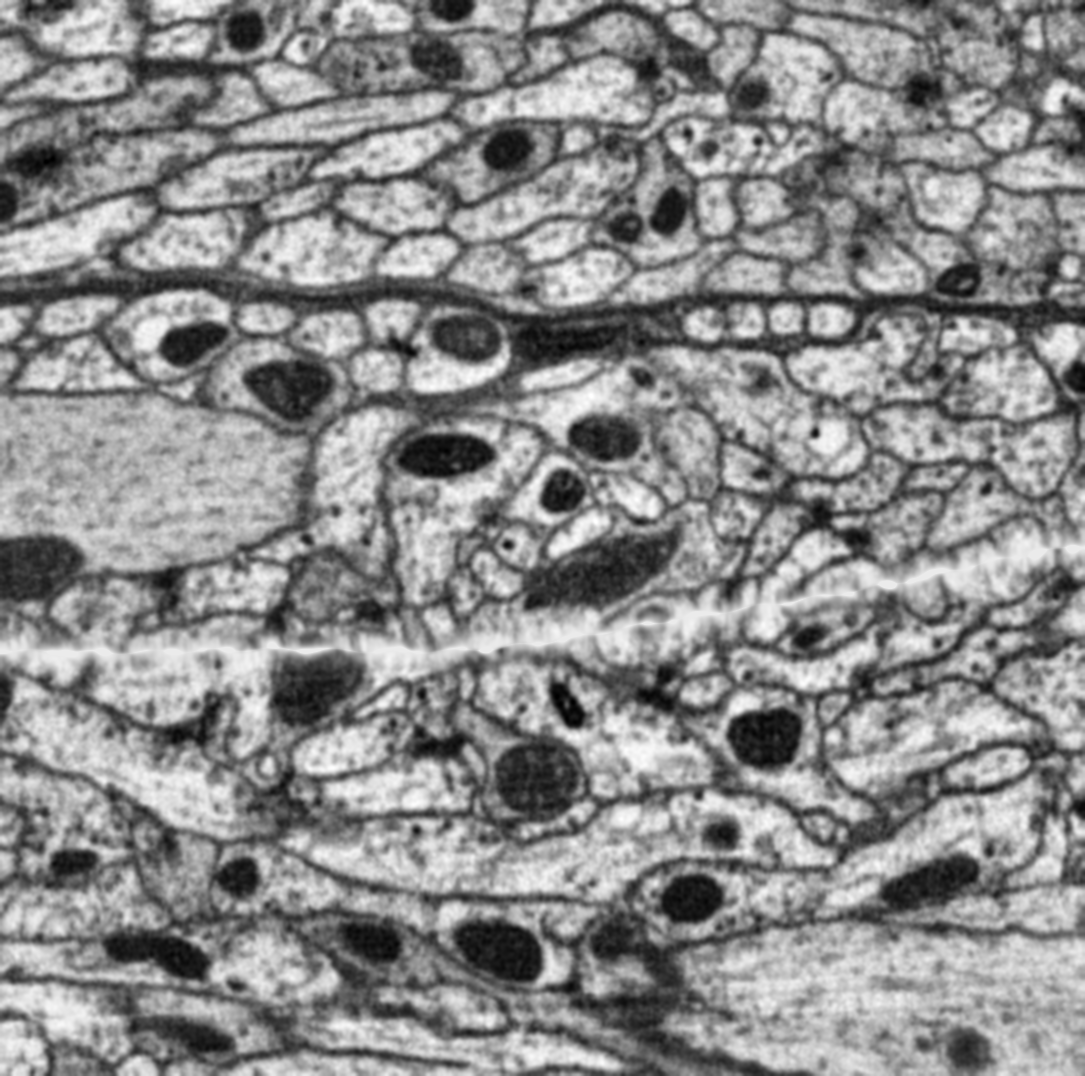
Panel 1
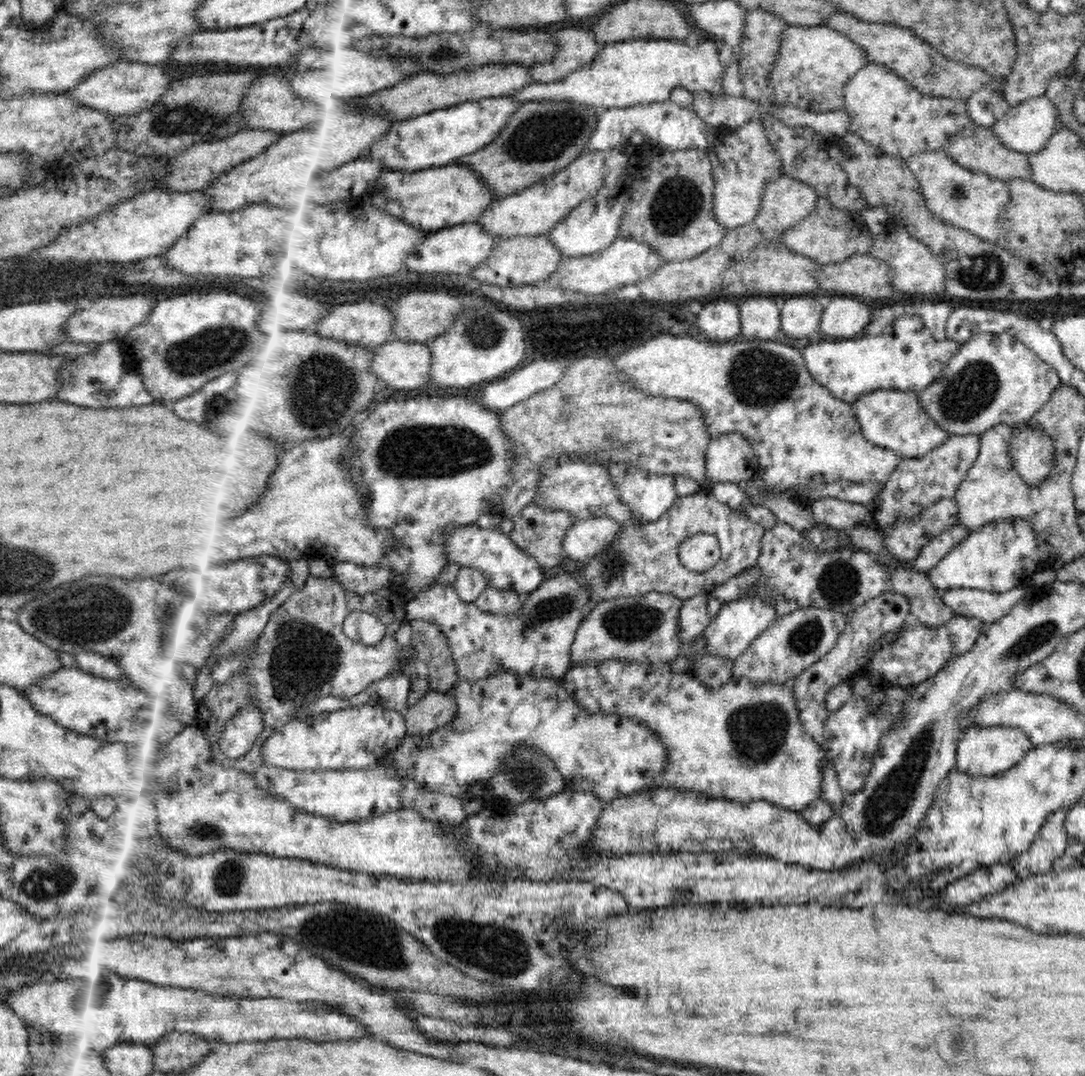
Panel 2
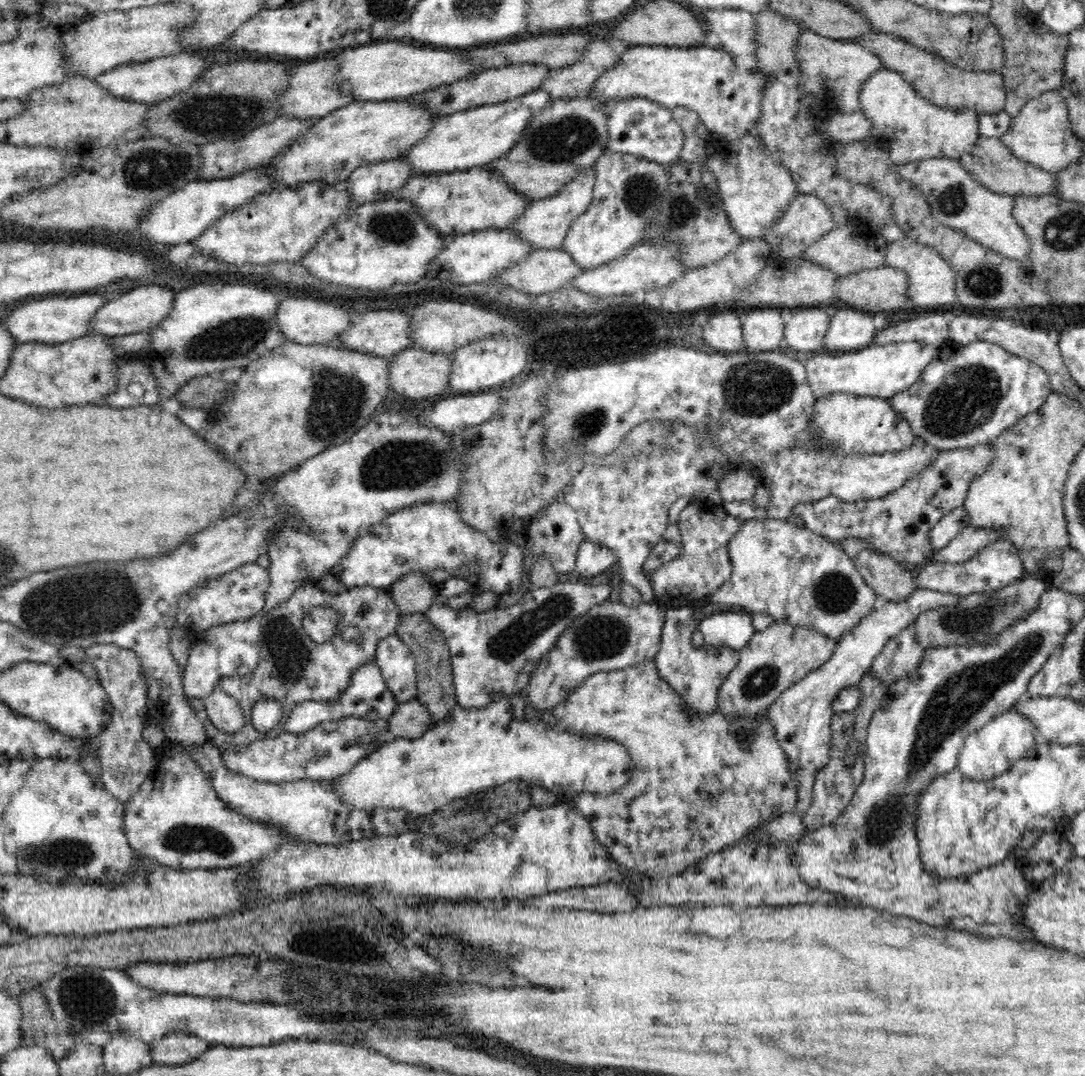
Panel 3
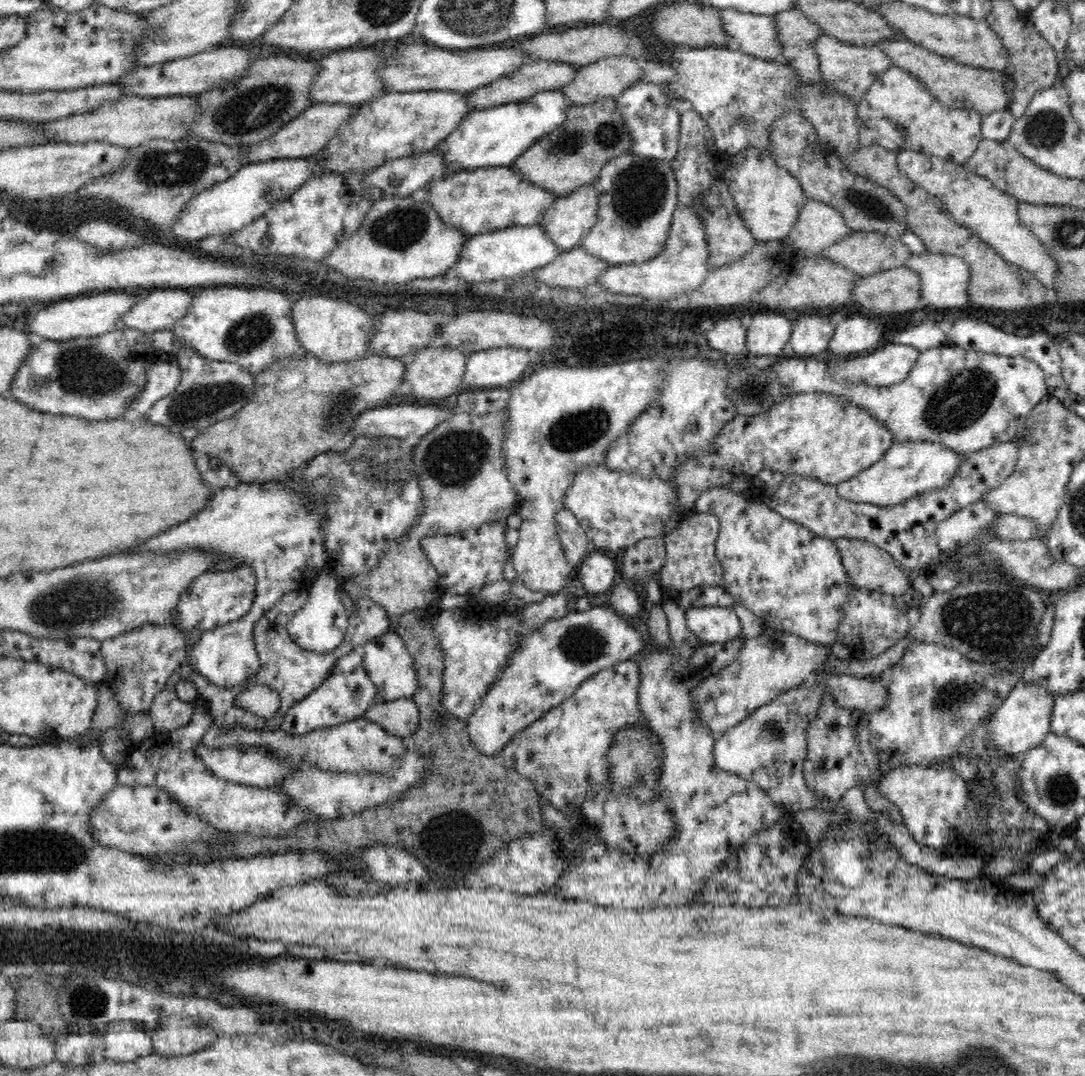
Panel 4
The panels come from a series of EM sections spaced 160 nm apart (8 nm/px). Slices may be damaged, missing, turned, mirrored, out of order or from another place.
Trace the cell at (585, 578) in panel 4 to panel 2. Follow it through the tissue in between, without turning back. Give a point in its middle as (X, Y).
(590, 538)

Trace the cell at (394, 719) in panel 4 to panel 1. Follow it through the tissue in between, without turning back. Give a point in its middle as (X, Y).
(529, 777)

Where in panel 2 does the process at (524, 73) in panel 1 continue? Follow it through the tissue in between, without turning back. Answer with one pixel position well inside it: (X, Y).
(577, 49)

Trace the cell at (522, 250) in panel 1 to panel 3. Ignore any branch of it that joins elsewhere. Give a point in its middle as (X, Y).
(629, 189)

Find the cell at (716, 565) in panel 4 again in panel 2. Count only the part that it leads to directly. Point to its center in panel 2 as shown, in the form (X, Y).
(645, 560)

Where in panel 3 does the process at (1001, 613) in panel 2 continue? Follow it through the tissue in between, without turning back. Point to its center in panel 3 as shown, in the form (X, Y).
(802, 716)

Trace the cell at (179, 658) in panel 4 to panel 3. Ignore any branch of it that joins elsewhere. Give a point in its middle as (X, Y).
(126, 760)

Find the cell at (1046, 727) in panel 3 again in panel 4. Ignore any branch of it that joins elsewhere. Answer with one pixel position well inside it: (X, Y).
(1078, 715)

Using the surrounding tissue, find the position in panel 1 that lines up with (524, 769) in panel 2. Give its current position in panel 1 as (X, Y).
(528, 775)

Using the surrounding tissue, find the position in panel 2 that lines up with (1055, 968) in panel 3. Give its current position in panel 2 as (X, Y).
(1057, 961)

